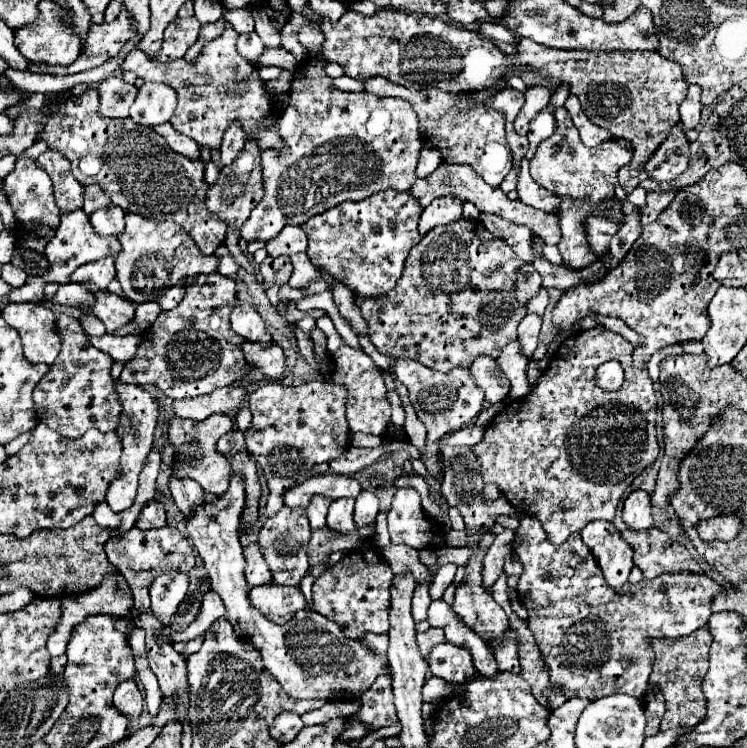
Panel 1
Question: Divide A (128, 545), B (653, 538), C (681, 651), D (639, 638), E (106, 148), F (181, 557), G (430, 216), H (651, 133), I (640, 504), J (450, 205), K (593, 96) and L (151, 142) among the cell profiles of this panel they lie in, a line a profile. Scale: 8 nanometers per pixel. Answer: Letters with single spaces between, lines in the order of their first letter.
A F
B
C
D
E L
G J
H K
I

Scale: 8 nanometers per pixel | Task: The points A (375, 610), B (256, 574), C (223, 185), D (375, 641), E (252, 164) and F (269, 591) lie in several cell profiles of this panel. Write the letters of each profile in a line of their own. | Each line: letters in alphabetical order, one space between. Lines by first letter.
A
B
C E
D
F

